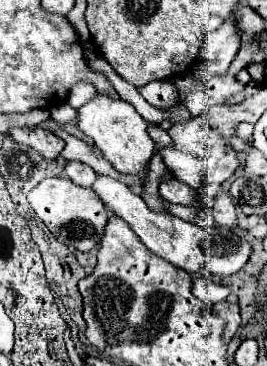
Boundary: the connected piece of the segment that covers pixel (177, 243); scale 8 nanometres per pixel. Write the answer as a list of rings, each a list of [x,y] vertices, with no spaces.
[[[97,174],[97,180],[93,184],[93,190],[97,198],[121,220],[129,224],[129,228],[139,236],[139,240],[157,256],[165,258],[177,268],[183,268],[189,274],[217,274],[217,276],[231,276],[239,272],[251,256],[251,242],[241,238],[239,234],[227,230],[227,228],[211,228],[203,230],[195,224],[189,224],[181,218],[169,216],[169,214],[157,214],[147,208],[143,198],[131,188],[111,176],[101,176]]]

